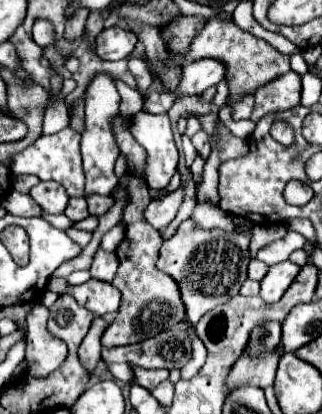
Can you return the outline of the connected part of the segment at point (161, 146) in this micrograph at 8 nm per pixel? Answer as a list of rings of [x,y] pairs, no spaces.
[[[138,111],[132,117],[130,133],[134,135],[136,143],[146,151],[144,177],[148,187],[164,189],[178,167],[178,149],[168,115]]]

